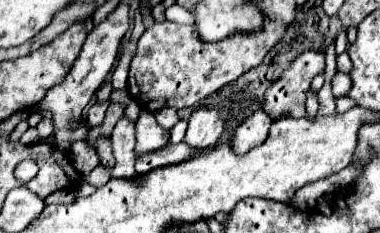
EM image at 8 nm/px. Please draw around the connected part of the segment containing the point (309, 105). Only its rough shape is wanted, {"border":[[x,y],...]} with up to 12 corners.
{"border":[[309,89],[306,116],[314,119],[319,108],[316,93]]}

